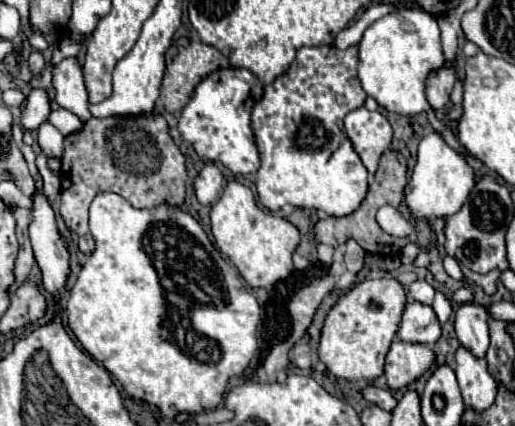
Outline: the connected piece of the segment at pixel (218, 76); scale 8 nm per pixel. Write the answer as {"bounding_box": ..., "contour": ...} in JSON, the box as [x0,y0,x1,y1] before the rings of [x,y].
{"bounding_box":[178,69,262,173],"contour":[[[218,69],[196,87],[190,103],[182,109],[178,131],[188,143],[194,145],[200,159],[224,163],[224,167],[232,173],[256,173],[260,159],[250,127],[250,113],[262,93],[262,83],[248,69]]]}

